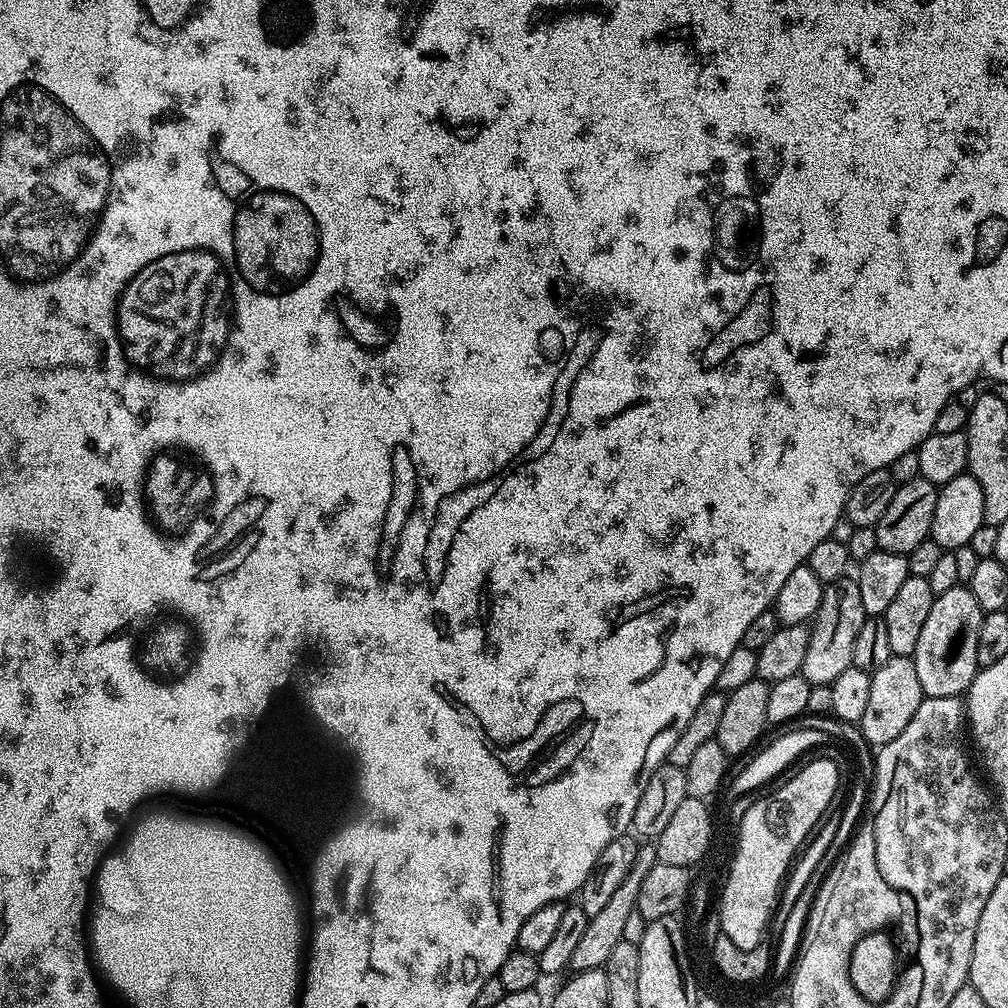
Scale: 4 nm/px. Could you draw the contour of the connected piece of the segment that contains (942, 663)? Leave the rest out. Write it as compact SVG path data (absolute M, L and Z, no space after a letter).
M966 586L951 588L933 599L914 657L925 697L967 693L978 671L978 629L982 627L984 613Z

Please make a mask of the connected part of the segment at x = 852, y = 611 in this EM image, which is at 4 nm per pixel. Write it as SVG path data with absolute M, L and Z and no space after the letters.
M855 579L836 580L825 587L822 602L810 624L810 646L806 646L806 662L802 662L800 667L809 684L830 686L834 678L842 674L842 670L852 667L854 642L858 639L858 630L862 630L865 619L862 590L858 590Z

